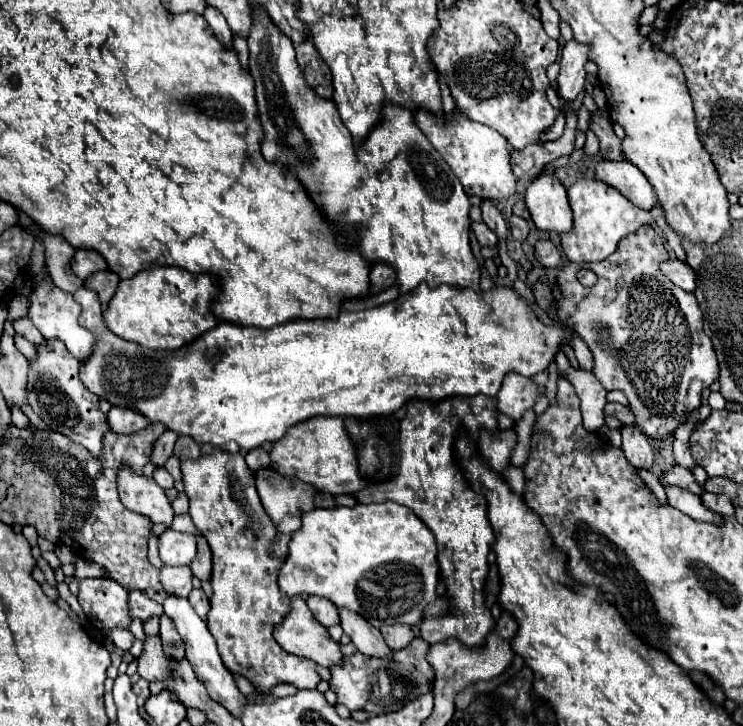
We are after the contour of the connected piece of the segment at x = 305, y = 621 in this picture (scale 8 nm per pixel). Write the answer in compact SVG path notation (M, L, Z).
M292 597L290 599L292 603L292 609L288 615L284 615L284 619L280 621L280 625L276 623L274 625L274 639L292 655L300 655L300 657L308 657L324 667L330 667L330 665L338 665L340 659L342 659L342 653L338 649L338 643L328 635L328 629L324 625L320 625L316 621L316 617L310 613L306 601L302 597Z

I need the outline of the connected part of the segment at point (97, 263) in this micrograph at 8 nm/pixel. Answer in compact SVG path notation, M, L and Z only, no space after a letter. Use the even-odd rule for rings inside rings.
M78 249L74 259L72 259L72 271L84 281L88 279L92 273L96 271L106 271L108 269L108 263L106 259L94 251L94 249Z

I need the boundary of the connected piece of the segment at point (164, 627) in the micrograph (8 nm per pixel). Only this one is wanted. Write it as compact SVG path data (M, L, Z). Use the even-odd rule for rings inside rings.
M168 615L160 617L160 639L164 645L164 653L166 657L170 657L172 661L182 661L184 659L184 641L178 635L176 627L172 625L172 619Z

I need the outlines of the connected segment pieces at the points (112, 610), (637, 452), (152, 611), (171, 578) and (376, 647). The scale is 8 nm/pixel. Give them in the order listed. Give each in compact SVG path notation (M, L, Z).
M80 579L78 601L88 621L108 633L112 629L130 629L132 617L128 591L110 579Z
M622 427L622 451L628 463L636 469L654 467L654 451L638 427Z
M130 591L130 607L132 607L132 617L140 617L142 621L154 617L154 615L162 615L164 609L160 603L152 601L148 595L140 593L140 591Z
M164 565L160 569L160 581L162 581L166 593L176 593L180 597L188 597L190 591L194 589L192 579L194 579L192 571L188 567L184 567L184 565L180 565L180 567Z
M338 607L340 613L340 625L344 629L344 633L352 639L352 643L356 645L358 651L362 651L364 655L370 657L388 657L388 653L392 653L388 649L388 645L384 643L380 631L376 627L372 627L364 617L360 617L358 613Z

